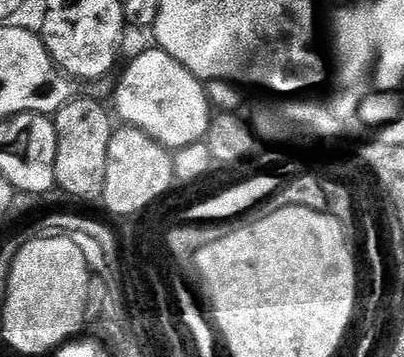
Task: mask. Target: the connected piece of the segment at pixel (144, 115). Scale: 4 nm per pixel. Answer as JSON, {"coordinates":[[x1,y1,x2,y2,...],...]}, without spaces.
{"coordinates":[[153,50,140,52,119,77,113,107,116,115,118,110,117,118,122,118,123,124,148,133,148,137,167,149,203,142,212,118,212,104,203,80,184,69,168,52]]}

